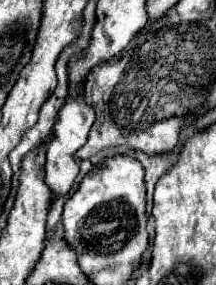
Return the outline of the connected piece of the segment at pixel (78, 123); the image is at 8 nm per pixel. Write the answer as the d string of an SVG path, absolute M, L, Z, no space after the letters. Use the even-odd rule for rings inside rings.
M83 95L77 99L67 99L65 105L59 109L59 117L53 127L53 141L47 147L47 163L45 163L45 183L53 191L53 199L67 195L73 187L73 181L79 173L79 165L73 153L87 141L87 133L95 121L95 111L83 101Z

